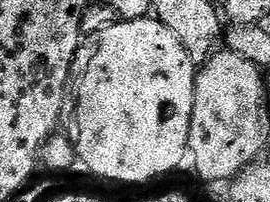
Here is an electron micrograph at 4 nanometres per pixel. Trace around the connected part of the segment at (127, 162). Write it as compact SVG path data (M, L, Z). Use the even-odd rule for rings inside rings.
M147 16L134 21L119 20L118 23L110 28L104 28L101 32L85 35L74 57L72 74L76 86L77 82L79 83L76 98L78 138L76 137L75 141L75 155L79 163L82 162L94 175L120 184L146 184L174 171L183 164L184 160L187 161L190 147L192 108L195 106L196 64L188 56L184 44L180 43L180 38L157 17Z

